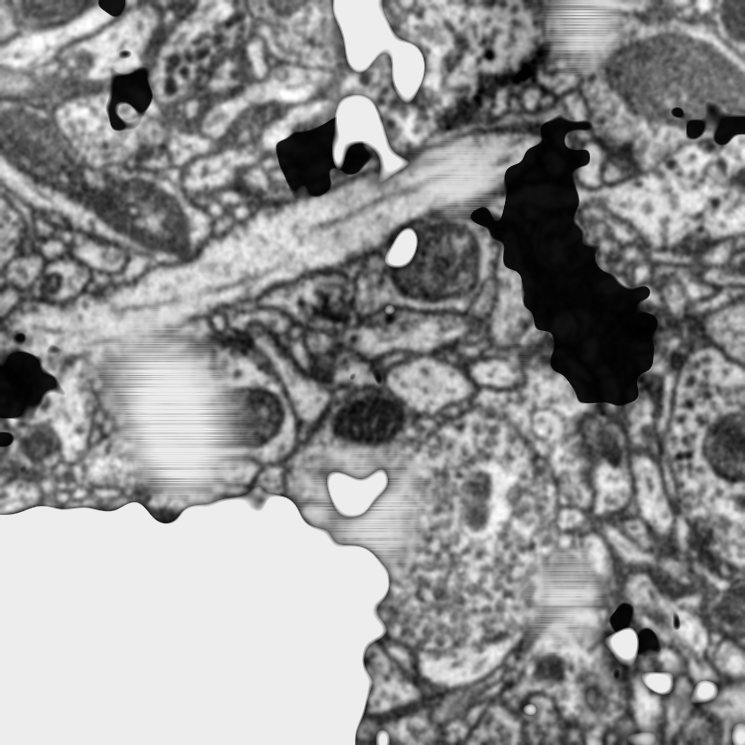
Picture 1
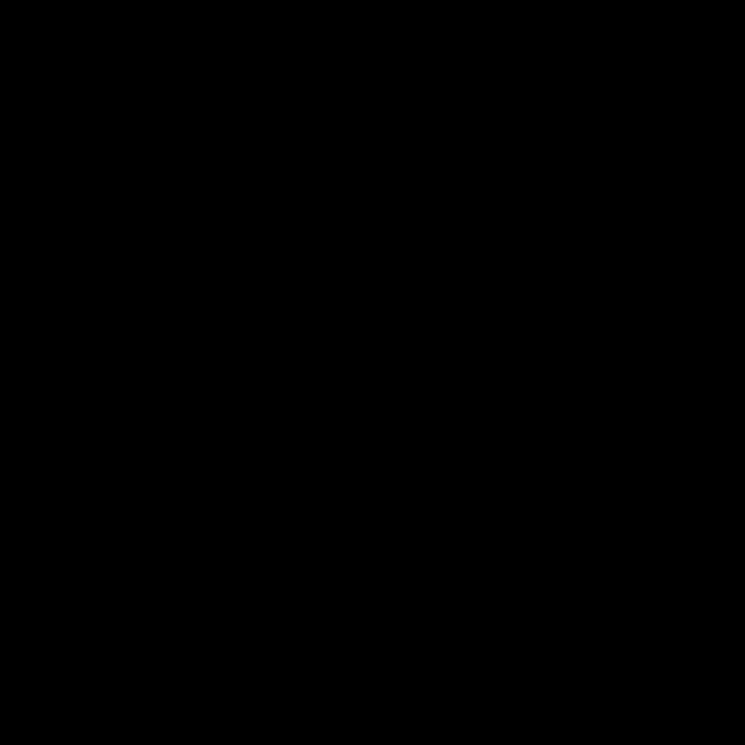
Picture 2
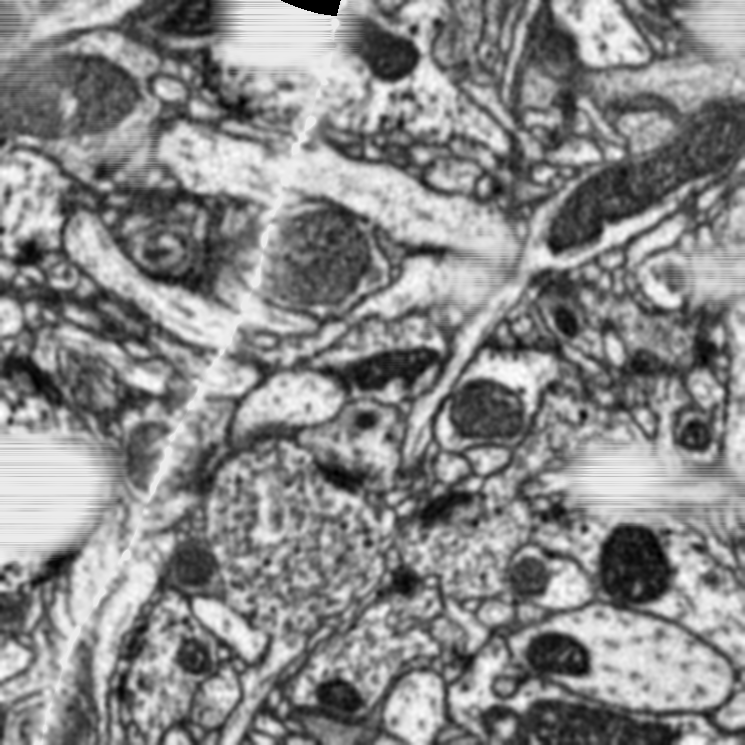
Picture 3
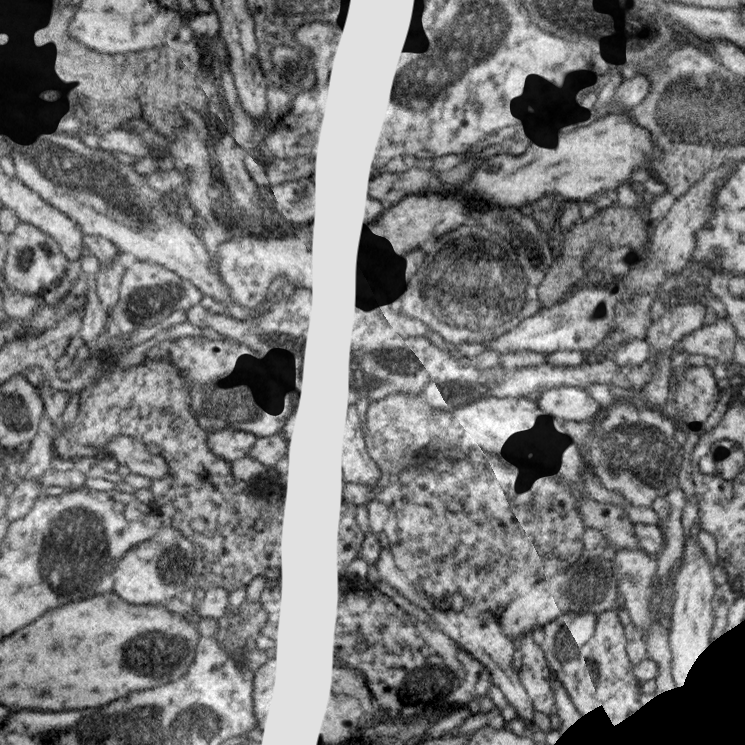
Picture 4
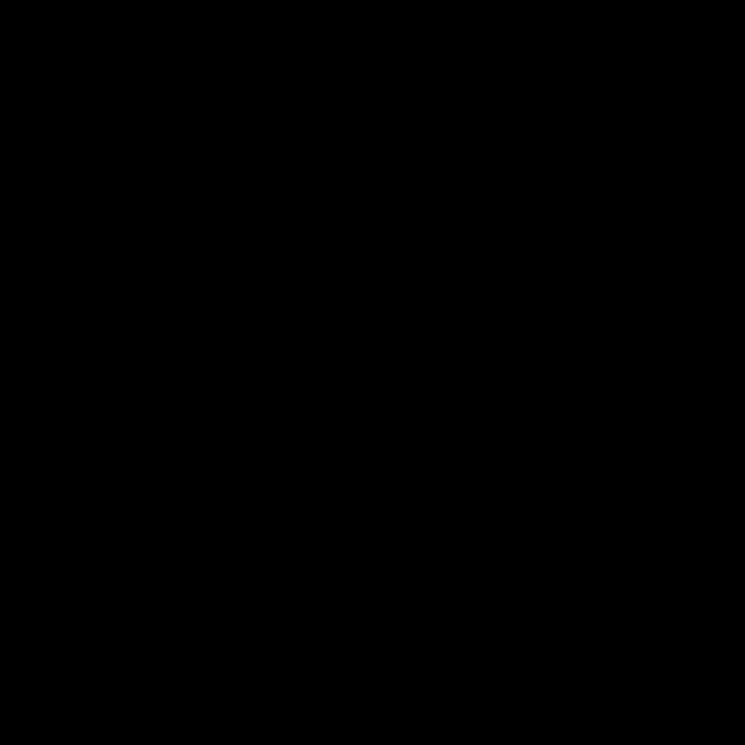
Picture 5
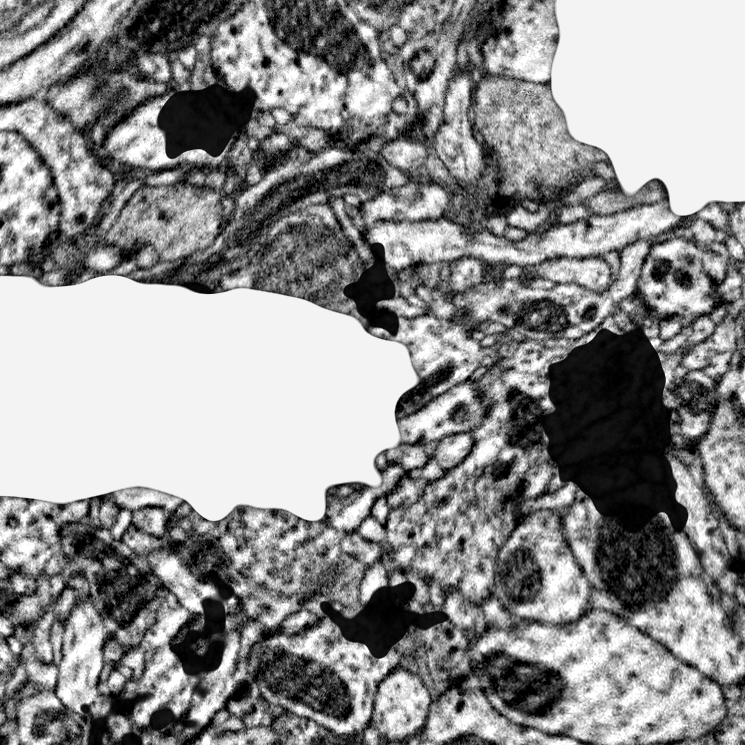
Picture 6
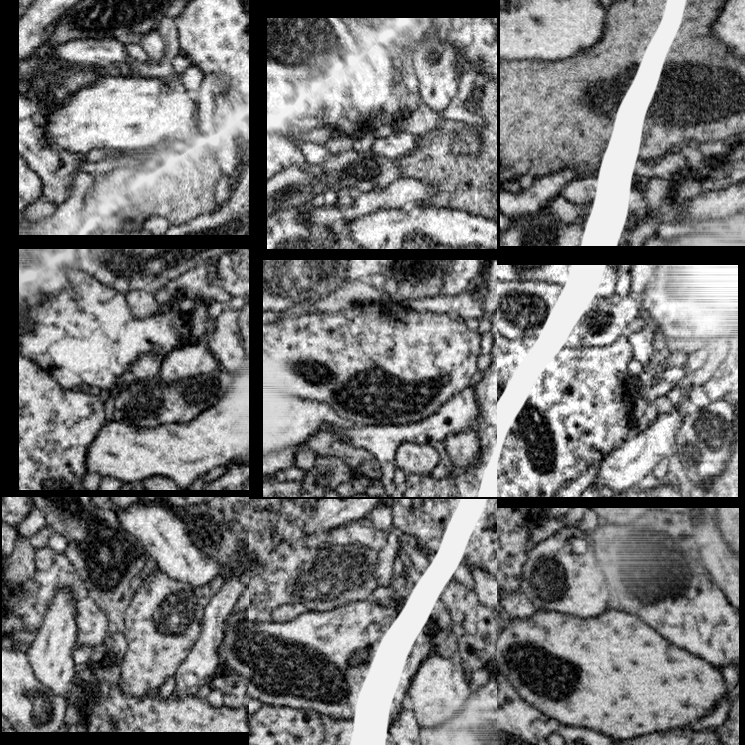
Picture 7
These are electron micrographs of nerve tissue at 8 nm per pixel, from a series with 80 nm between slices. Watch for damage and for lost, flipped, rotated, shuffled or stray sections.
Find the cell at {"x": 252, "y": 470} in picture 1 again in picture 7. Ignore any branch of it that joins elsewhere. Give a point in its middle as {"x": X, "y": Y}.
{"x": 463, "y": 448}

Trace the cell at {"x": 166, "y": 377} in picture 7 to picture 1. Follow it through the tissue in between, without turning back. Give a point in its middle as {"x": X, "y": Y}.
{"x": 498, "y": 373}

